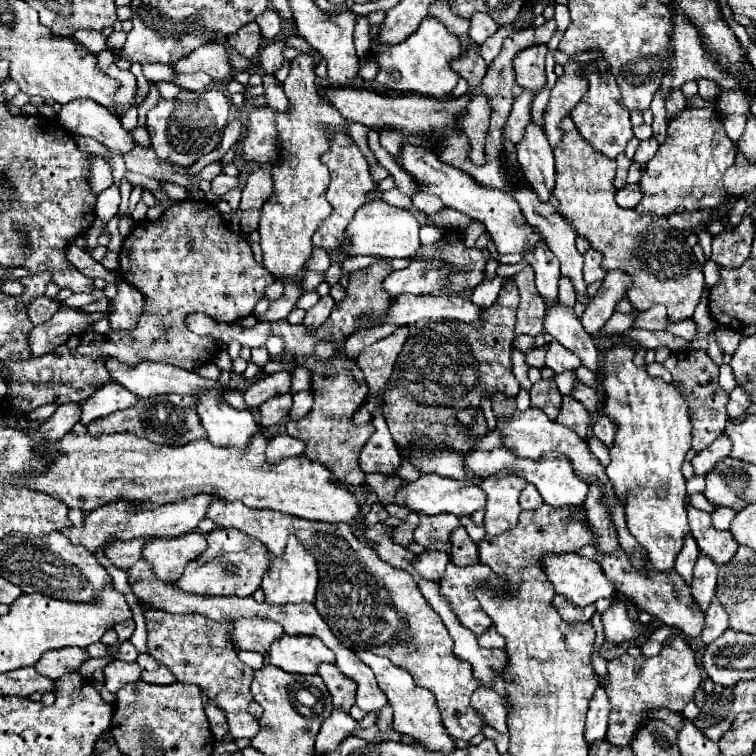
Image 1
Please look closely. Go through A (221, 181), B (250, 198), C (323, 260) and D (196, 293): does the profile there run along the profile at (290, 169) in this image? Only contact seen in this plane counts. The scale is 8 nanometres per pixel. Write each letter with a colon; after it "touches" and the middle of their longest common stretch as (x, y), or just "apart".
A: apart
B: touches (273, 186)
C: touches (310, 259)
D: touches (268, 271)

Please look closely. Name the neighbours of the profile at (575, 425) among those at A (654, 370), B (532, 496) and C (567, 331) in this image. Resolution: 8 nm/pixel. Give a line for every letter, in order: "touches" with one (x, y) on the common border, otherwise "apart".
A: apart
B: apart
C: apart

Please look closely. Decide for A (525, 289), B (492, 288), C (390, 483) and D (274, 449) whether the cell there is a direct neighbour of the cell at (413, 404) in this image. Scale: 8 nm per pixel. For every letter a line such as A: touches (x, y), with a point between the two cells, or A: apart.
A: touches (518, 304)
B: touches (497, 296)
C: apart
D: apart

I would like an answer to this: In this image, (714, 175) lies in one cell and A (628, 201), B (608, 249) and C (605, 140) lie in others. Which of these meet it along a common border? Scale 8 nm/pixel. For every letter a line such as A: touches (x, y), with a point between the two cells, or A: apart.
A: touches (641, 197)
B: touches (648, 213)
C: apart

